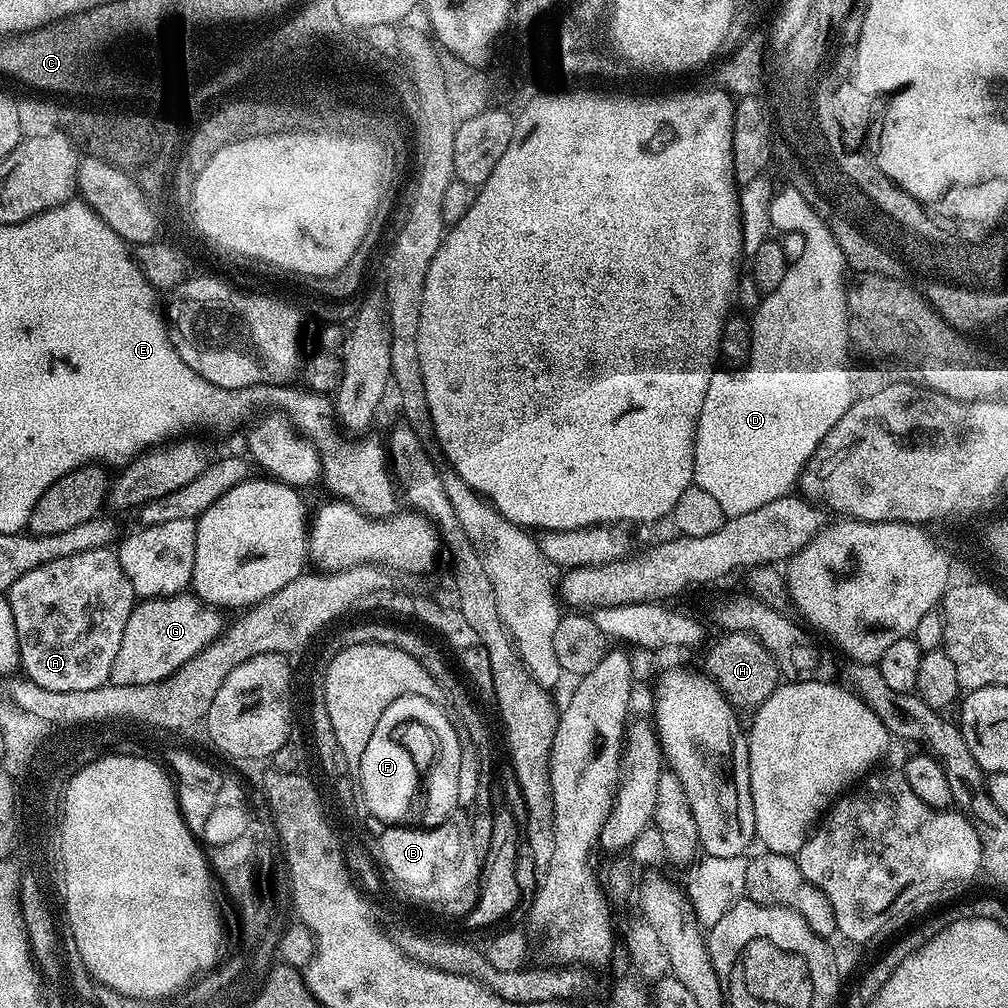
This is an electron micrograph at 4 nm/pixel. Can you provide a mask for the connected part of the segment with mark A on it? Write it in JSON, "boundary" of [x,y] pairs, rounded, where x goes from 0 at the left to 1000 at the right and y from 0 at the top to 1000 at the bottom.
{"boundary":[[[110,543],[85,546],[81,550],[69,550],[65,554],[46,558],[42,562],[38,562],[38,565],[30,565],[30,569],[22,569],[22,573],[18,573],[18,577],[14,577],[14,581],[8,583],[6,590],[10,597],[10,609],[14,609],[14,625],[20,646],[20,663],[27,674],[33,675],[46,685],[54,686],[93,685],[94,682],[108,678],[113,653],[117,651],[117,641],[121,641],[121,625],[125,625],[125,613],[129,613],[132,603],[137,598],[133,581],[129,581],[129,573],[125,573],[119,561],[119,553]]]}

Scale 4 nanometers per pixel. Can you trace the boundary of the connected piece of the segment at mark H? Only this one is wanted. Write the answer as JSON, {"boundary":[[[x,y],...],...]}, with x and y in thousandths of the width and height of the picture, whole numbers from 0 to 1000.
{"boundary":[[[719,626],[718,631],[714,631],[702,643],[702,648],[698,651],[697,666],[705,672],[711,681],[718,687],[718,691],[731,703],[743,702],[749,704],[754,701],[754,697],[764,692],[766,686],[775,678],[776,668],[770,659],[770,652],[760,645],[760,641],[750,631],[745,631],[742,627]]]}

